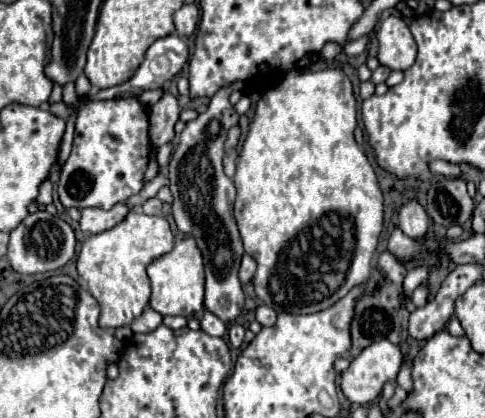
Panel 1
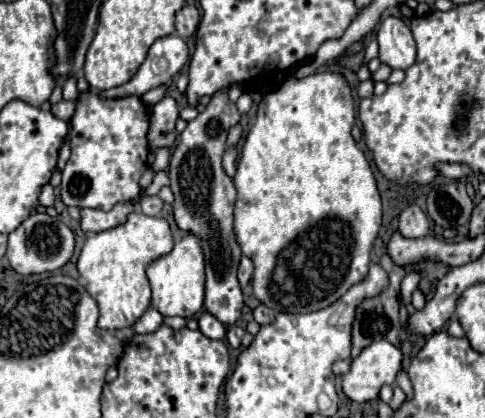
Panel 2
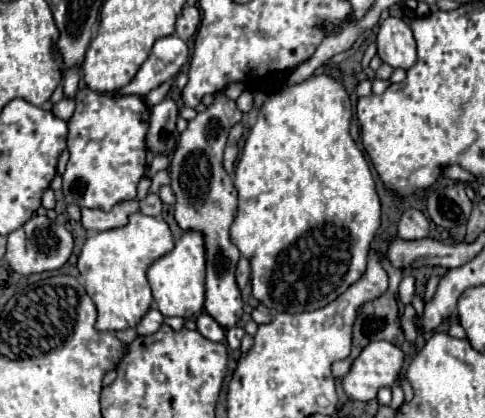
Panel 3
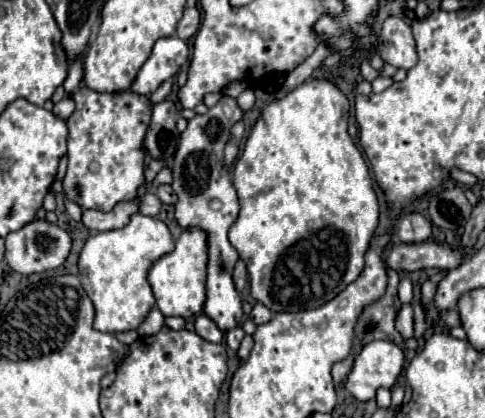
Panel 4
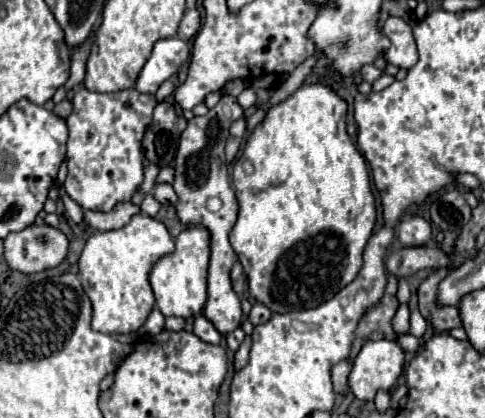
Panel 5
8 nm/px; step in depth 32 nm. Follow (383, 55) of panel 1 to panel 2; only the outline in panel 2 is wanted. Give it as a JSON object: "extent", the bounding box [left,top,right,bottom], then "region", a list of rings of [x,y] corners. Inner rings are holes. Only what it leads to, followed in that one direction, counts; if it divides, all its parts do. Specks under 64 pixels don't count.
{"extent":[378,16,416,70],"region":[[[390,16],[380,22],[378,44],[380,62],[388,64],[394,70],[406,70],[416,62],[416,42],[410,28],[400,18]]]}

